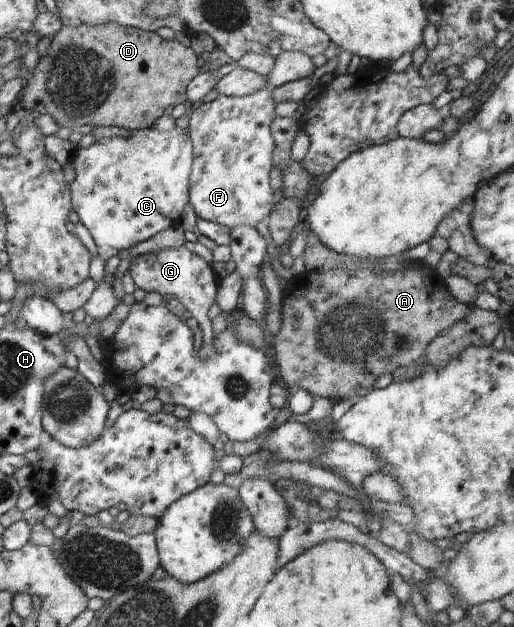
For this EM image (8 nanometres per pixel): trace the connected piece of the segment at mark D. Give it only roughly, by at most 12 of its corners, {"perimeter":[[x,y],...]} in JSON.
{"perimeter":[[62,25],[20,112],[132,131],[186,100],[196,52]]}

